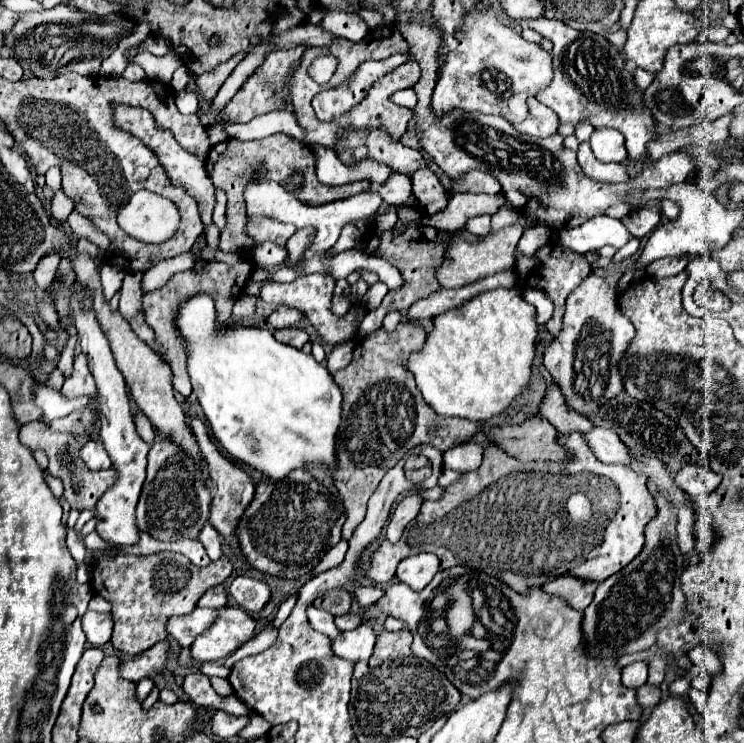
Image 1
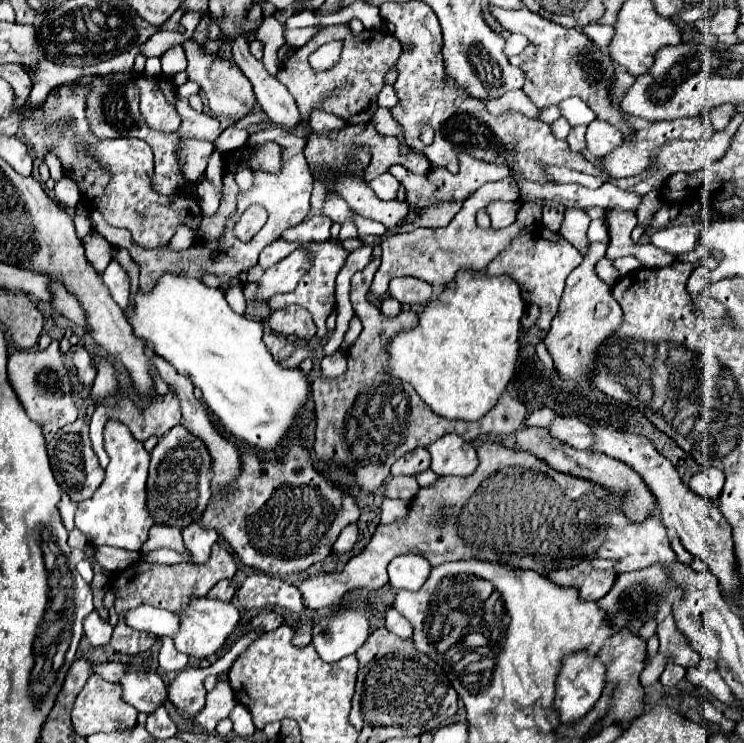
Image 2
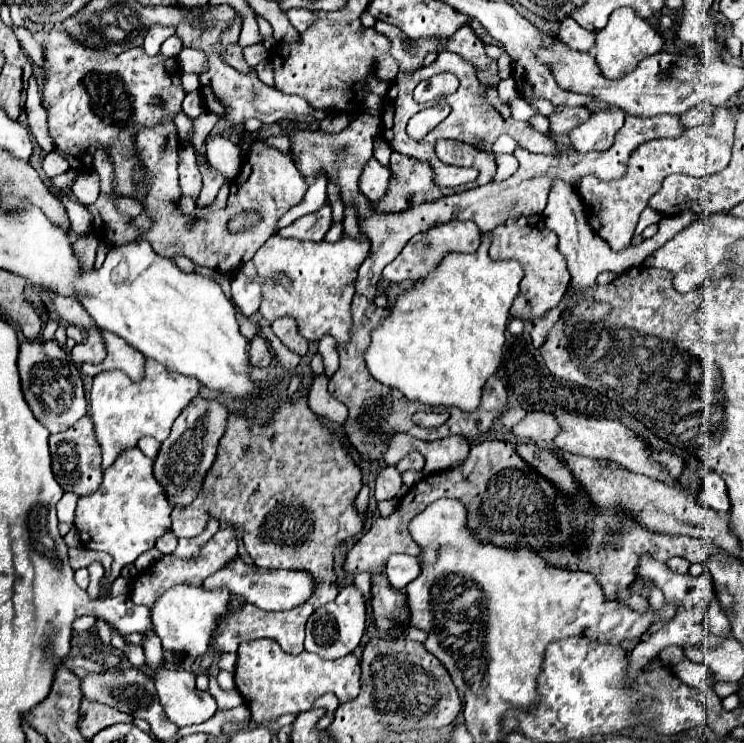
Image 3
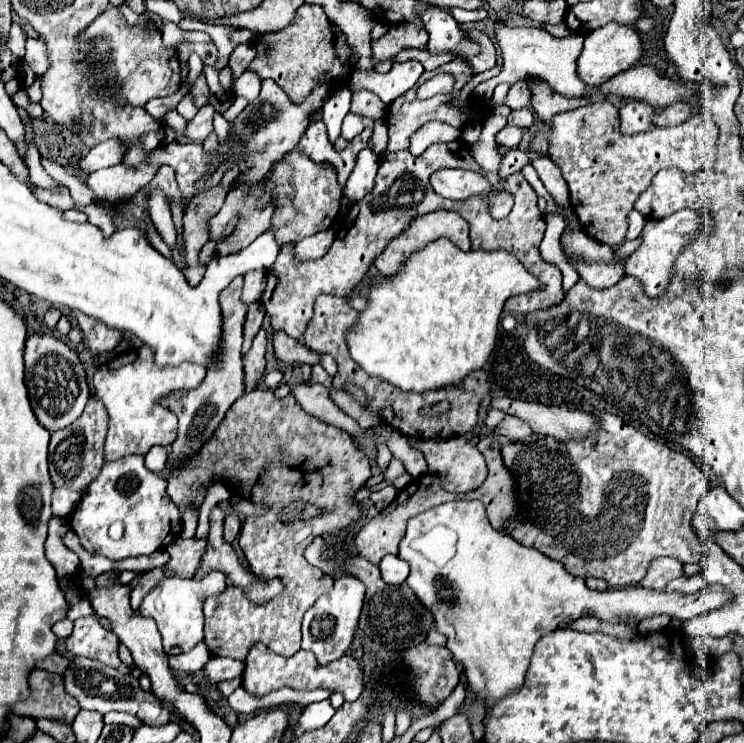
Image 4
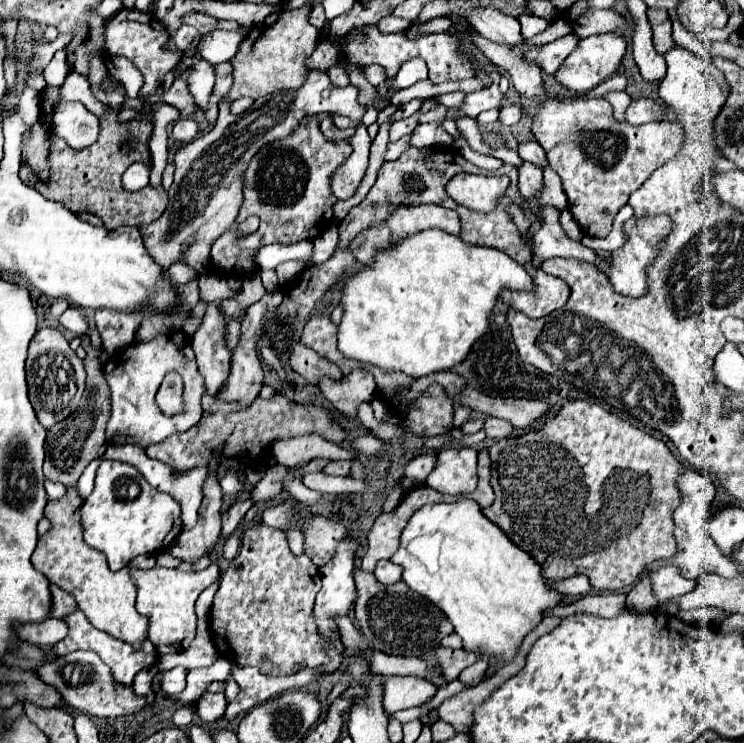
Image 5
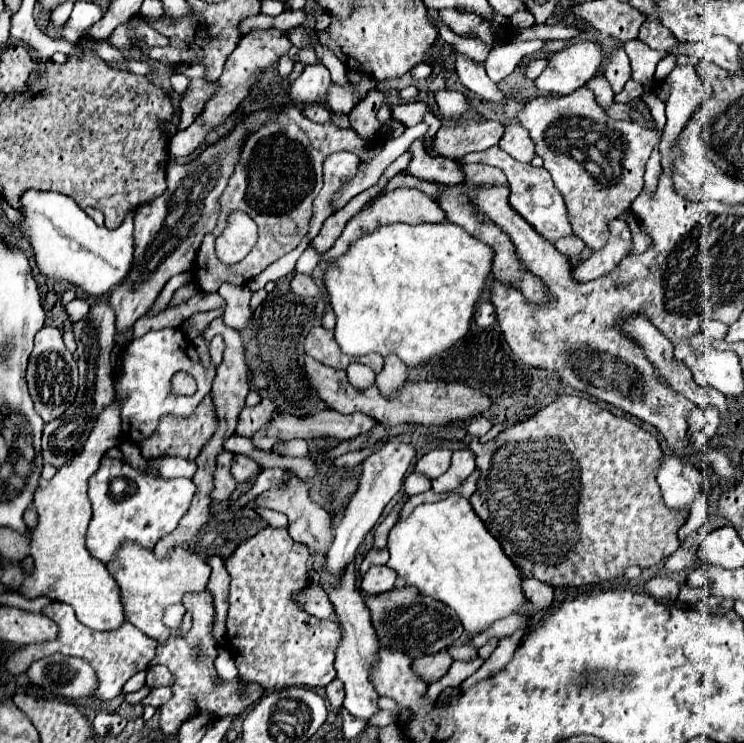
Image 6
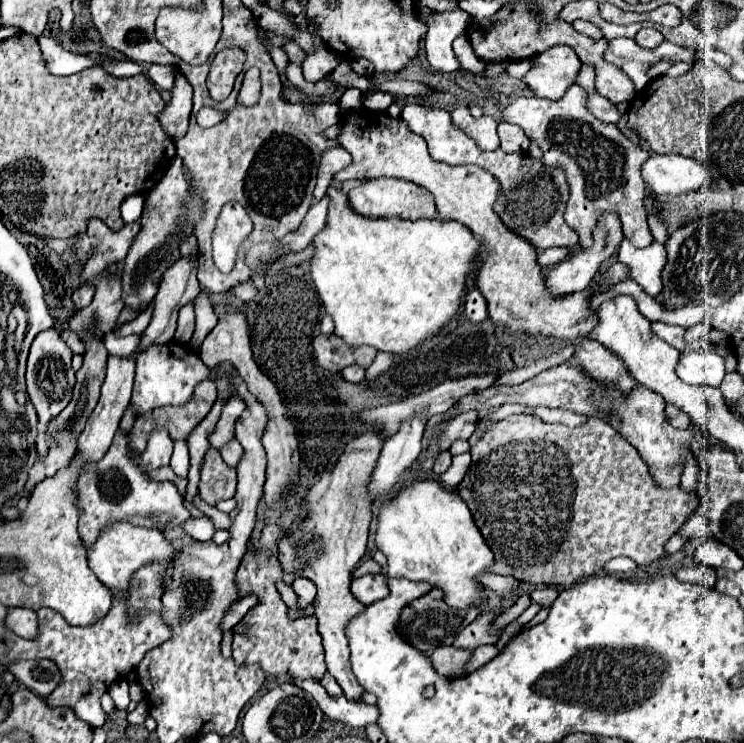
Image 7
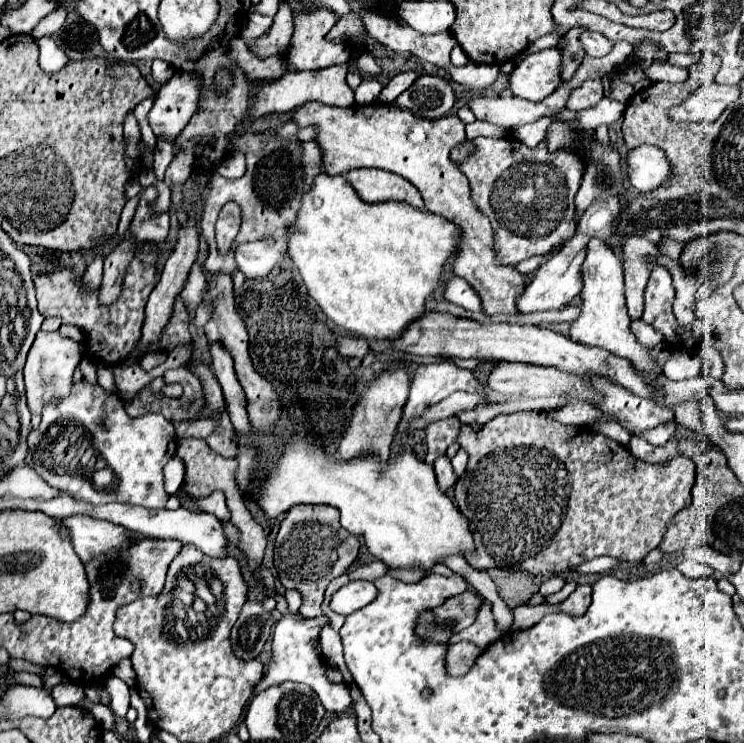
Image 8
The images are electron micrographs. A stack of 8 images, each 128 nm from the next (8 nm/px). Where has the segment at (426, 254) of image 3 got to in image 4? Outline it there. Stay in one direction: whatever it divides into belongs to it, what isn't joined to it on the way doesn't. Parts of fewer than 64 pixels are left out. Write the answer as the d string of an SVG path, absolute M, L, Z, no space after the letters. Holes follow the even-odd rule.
M438 210L438 212L430 212L430 214L424 214L420 218L416 218L412 222L412 226L408 230L404 230L398 238L394 238L386 248L384 252L374 260L374 266L380 270L382 276L396 276L402 268L404 268L404 260L408 260L414 252L426 248L430 242L434 240L440 240L440 238L446 238L450 242L454 242L458 248L462 248L464 252L470 250L470 226L468 222L458 214L458 212L452 212L452 210Z

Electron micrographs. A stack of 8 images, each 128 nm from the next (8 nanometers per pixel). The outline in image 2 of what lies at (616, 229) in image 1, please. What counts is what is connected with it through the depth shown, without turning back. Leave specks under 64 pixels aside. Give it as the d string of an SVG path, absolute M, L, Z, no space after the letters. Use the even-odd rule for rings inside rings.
M592 220L592 222L590 222L588 240L590 240L590 242L604 242L604 244L608 244L610 234L608 234L608 226L606 226L604 220Z

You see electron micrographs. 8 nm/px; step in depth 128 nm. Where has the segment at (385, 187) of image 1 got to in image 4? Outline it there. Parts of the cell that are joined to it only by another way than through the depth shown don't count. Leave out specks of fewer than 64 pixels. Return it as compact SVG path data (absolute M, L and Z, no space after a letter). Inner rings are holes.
M364 148L358 154L356 168L354 168L354 172L350 174L350 178L346 182L344 194L352 200L362 200L368 192L372 192L372 188L376 184L378 166L380 166L380 158L370 148Z

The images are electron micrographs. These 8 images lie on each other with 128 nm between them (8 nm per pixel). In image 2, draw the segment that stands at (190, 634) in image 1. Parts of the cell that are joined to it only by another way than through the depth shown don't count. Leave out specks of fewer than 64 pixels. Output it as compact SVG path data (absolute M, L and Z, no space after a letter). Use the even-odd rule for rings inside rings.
M140 606L136 610L132 610L126 616L128 624L136 630L144 630L144 632L152 632L156 636L168 636L174 638L180 630L182 618L174 612L162 610L162 608L152 608L152 606Z

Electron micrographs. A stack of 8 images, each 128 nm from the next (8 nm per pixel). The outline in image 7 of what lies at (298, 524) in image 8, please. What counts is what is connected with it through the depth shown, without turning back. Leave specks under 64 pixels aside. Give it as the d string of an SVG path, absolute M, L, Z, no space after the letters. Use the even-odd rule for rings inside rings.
M368 428L362 436L354 438L346 446L338 464L332 470L324 472L320 482L316 482L306 494L304 498L306 502L304 508L308 510L306 520L300 526L292 528L290 538L284 538L280 542L282 550L280 560L284 560L284 568L288 572L296 572L296 576L310 578L318 586L314 614L318 616L318 628L324 638L326 666L350 702L362 702L362 696L366 692L352 672L346 626L352 618L366 610L366 606L360 600L356 600L354 594L350 592L350 584L352 570L366 552L368 526L372 518L366 486L368 476L382 450L380 444L382 438L378 434L380 434L378 428Z

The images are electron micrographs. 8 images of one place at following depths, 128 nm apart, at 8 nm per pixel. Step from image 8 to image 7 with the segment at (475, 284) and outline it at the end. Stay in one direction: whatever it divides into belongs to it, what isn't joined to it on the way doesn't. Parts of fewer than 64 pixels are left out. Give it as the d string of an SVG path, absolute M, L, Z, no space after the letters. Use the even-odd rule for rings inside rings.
M362 108L344 114L342 134L336 140L352 154L352 164L334 176L334 184L352 178L404 178L424 186L436 198L440 218L458 220L482 238L480 256L484 258L484 264L478 270L476 284L486 298L488 314L494 326L506 328L510 334L520 332L540 336L558 344L574 342L570 362L580 366L586 376L592 376L592 380L600 382L602 386L616 386L624 394L630 394L632 388L638 386L624 360L588 336L598 324L598 314L594 308L590 308L594 290L586 288L568 296L550 294L546 276L538 264L538 250L528 244L526 238L506 228L500 216L494 212L494 202L500 196L500 182L496 182L492 174L476 166L450 166L444 162L434 162L428 154L424 138L410 132L400 118L390 118L386 112Z

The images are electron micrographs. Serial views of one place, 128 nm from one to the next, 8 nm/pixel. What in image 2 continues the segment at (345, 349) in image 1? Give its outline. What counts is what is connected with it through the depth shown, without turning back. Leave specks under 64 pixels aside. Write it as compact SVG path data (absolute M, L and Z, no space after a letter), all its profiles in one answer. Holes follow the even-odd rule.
M336 350L334 354L324 356L320 366L322 366L322 374L326 378L336 378L346 372L346 354L342 350Z

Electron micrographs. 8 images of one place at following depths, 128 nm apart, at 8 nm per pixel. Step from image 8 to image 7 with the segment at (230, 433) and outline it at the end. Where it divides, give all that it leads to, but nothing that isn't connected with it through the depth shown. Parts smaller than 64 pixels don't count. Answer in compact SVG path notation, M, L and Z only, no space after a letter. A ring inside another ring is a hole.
M232 440L232 442L226 444L226 446L222 446L222 448L220 448L220 454L222 454L224 462L226 462L228 466L232 466L232 468L236 468L238 462L242 460L242 456L244 456L242 446L240 446L236 440Z

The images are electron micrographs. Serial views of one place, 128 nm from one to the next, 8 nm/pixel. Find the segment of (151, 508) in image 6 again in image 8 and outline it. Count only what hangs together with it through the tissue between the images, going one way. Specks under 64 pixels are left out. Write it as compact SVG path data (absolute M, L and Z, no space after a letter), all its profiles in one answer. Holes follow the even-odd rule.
M82 380L72 386L68 400L44 410L40 428L32 430L28 436L26 464L36 470L42 480L74 500L94 506L128 502L144 508L166 508L170 494L164 488L164 466L172 454L176 454L176 434L174 426L164 420L164 416L146 414L130 418L120 398ZM68 468L76 470L70 472ZM100 468L110 468L114 476L112 482L100 484L94 480Z

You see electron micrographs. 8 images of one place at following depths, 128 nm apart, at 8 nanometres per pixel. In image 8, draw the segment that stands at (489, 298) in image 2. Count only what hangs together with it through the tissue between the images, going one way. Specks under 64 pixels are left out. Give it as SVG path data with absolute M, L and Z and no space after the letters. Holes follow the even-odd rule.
M320 174L316 180L314 180L314 188L304 196L304 204L298 212L298 218L296 218L296 224L294 224L296 232L290 236L290 242L288 242L288 250L290 250L290 256L296 264L296 268L300 270L302 274L302 280L304 284L308 286L308 294L318 302L318 306L322 308L322 312L328 316L330 322L334 322L338 328L344 328L352 334L358 334L358 336L364 336L364 338L374 338L374 340L398 340L406 328L410 324L414 324L416 320L420 320L424 314L426 314L426 298L432 296L438 288L440 288L440 278L442 278L442 272L444 272L444 266L448 262L450 256L454 256L454 252L458 250L458 244L460 244L460 228L432 212L422 212L422 210L414 210L412 206L404 204L404 202L384 202L384 204L366 204L362 202L354 188L348 184L348 180L344 176L328 176L328 174ZM312 198L320 198L322 204L316 208Z

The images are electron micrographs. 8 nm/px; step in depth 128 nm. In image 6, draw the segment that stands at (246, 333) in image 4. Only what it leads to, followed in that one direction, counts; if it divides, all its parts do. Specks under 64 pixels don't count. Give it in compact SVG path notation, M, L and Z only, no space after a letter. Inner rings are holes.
M214 336L208 346L210 346L210 356L212 356L214 364L218 366L220 360L222 360L222 352L224 352L224 340L222 340L222 336Z

